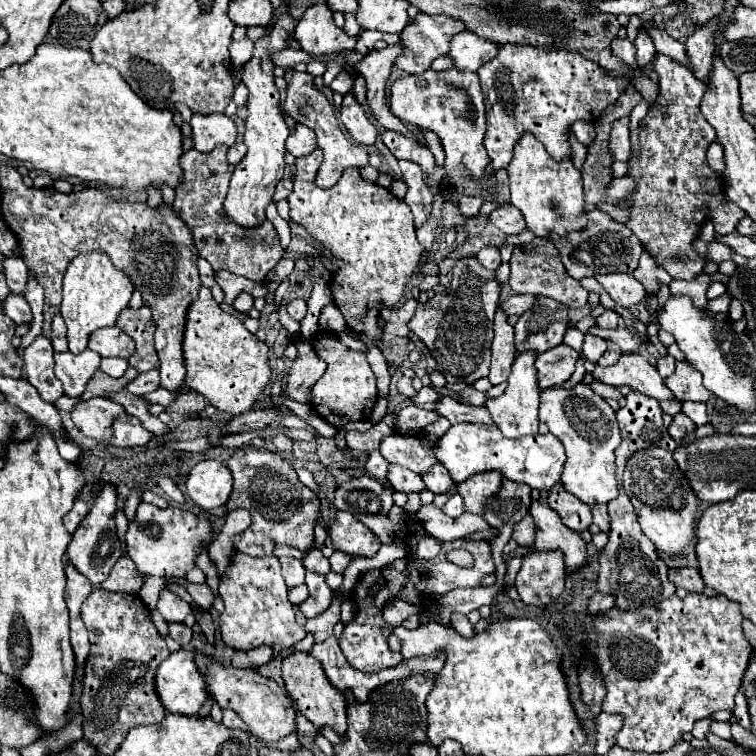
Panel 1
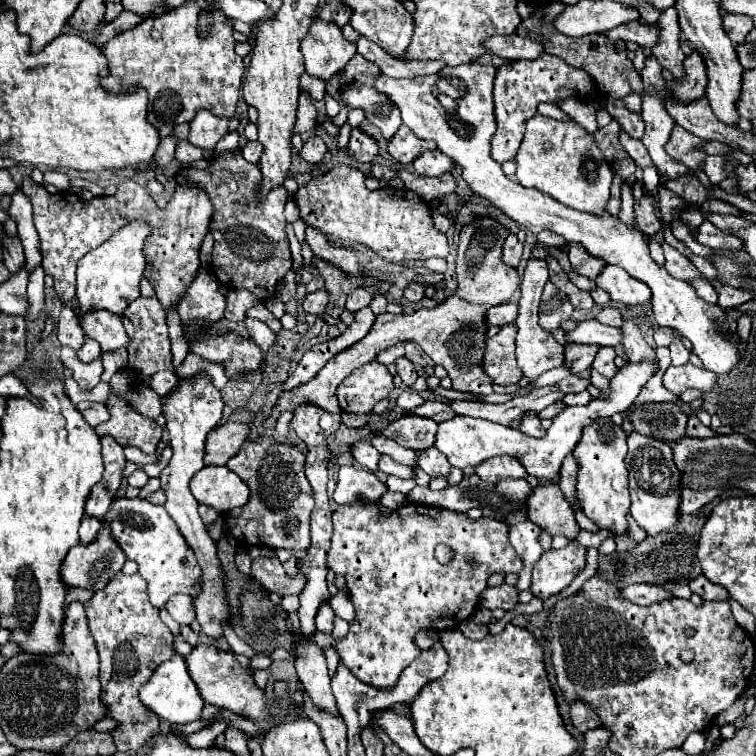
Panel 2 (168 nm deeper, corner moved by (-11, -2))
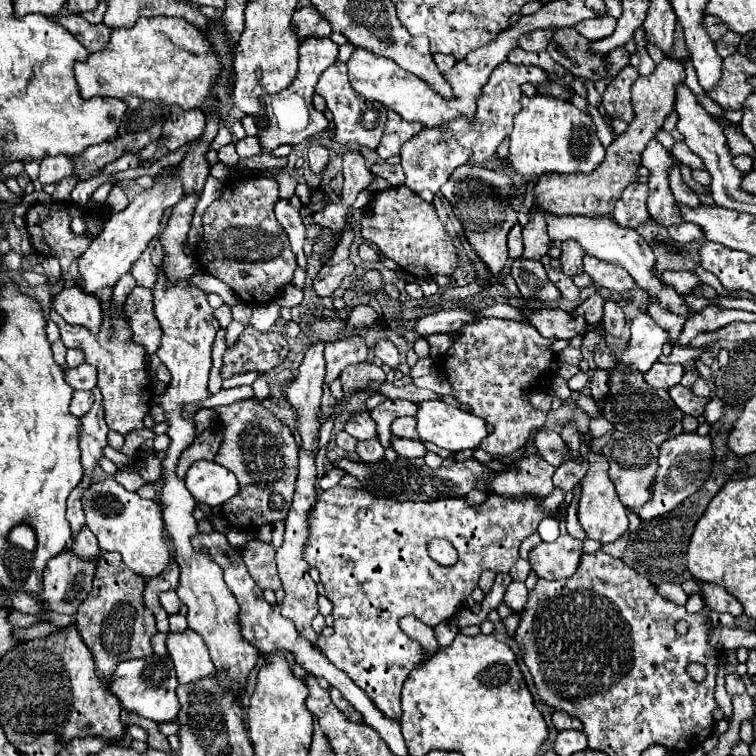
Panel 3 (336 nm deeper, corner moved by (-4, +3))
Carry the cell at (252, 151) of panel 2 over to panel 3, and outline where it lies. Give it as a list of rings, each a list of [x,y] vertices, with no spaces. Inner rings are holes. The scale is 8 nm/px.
[[[247,136],[247,138],[243,138],[243,140],[237,140],[237,142],[235,142],[235,148],[237,148],[237,154],[239,154],[241,158],[251,158],[251,156],[255,156],[255,154],[261,154],[261,148],[259,148],[255,136]]]

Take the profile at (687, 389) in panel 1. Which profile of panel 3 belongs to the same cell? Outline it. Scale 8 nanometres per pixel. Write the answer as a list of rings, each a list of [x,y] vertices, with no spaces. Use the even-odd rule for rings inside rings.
[[[655,362],[645,374],[645,382],[653,388],[663,388],[663,390],[669,390],[671,386],[679,384],[681,382],[681,376],[683,376],[685,368],[681,364],[661,364],[661,362]]]

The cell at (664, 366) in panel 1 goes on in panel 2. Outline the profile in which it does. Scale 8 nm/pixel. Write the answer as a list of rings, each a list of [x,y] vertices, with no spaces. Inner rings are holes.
[[[674,339],[670,345],[670,355],[672,355],[672,365],[684,365],[684,363],[688,363],[690,351],[678,339]]]

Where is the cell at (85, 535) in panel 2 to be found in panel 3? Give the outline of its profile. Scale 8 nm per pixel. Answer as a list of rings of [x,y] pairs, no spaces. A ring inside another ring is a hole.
[[[87,526],[73,538],[73,548],[71,550],[81,560],[97,560],[99,554],[101,554],[97,538],[89,532]]]

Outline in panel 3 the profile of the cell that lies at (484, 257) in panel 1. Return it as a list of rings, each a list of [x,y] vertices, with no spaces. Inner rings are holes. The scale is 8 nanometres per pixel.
[[[515,224],[509,232],[509,256],[521,258],[523,256],[523,240],[521,240],[521,226]]]

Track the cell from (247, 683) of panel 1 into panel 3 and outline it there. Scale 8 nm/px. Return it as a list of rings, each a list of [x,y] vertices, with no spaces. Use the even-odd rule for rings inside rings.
[[[187,628],[185,632],[167,634],[167,654],[171,656],[179,684],[189,684],[203,676],[213,676],[215,668],[203,638]]]

